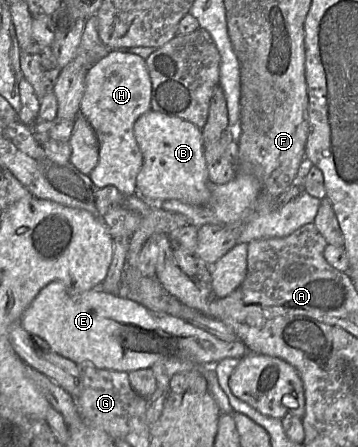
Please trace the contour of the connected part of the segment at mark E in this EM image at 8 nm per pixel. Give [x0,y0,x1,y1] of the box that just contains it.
[18,281,248,373]

